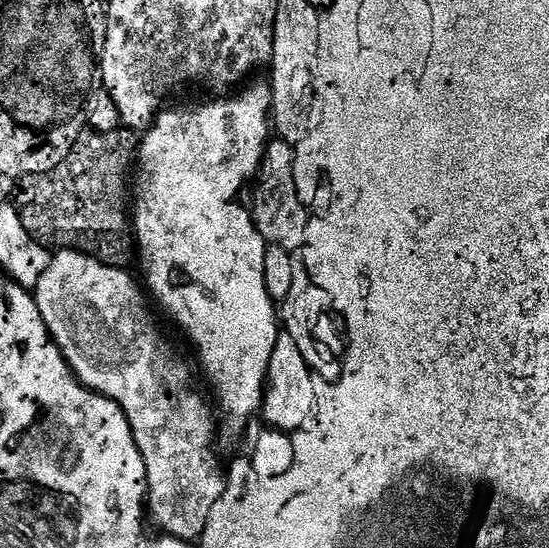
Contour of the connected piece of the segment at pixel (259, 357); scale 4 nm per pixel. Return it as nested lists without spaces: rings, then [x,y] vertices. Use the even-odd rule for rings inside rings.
[[[268,83],[252,84],[245,86],[250,88],[242,87],[233,94],[238,96],[230,100],[209,100],[194,108],[181,108],[178,112],[165,110],[158,115],[139,140],[135,211],[131,216],[139,260],[145,263],[144,283],[147,288],[149,283],[152,299],[157,299],[162,310],[179,327],[185,328],[190,342],[197,347],[205,376],[221,403],[219,424],[229,423],[230,434],[242,437],[246,435],[249,419],[262,411],[267,383],[264,375],[275,362],[273,351],[276,353],[279,348],[279,312],[273,309],[273,300],[269,297],[261,240],[249,228],[245,212],[233,204],[241,180],[258,175],[266,145],[271,140],[273,89]]]

